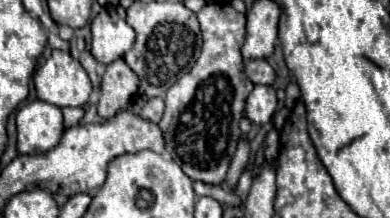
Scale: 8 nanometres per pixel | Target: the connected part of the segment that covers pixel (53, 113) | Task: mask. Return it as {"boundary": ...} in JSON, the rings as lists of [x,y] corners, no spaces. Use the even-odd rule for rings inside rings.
{"boundary":[[[34,100],[20,108],[16,114],[18,126],[18,152],[44,154],[60,142],[64,132],[62,110],[50,102]]]}

